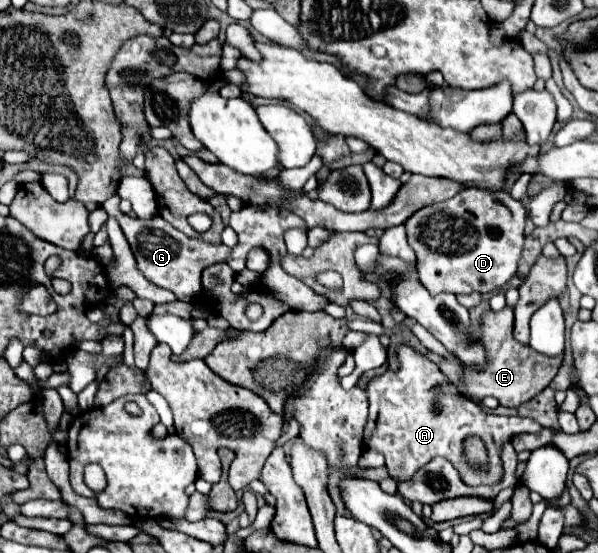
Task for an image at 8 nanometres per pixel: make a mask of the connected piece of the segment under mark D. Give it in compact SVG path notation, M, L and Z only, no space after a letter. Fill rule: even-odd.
M467 188L467 190L461 190L457 196L441 202L441 204L433 204L433 206L425 206L421 208L419 212L415 212L415 216L411 216L411 220L405 222L407 226L407 234L409 234L409 244L415 248L415 254L419 258L419 278L421 282L425 284L425 288L431 292L431 294L439 294L439 292L453 292L453 294L469 294L469 292L493 292L493 290L499 290L515 272L517 272L517 262L519 262L519 256L521 256L521 250L523 250L523 240L525 240L525 220L527 220L527 210L525 206L511 198L509 192L501 190L501 192L485 192L485 190L477 190L477 188Z

